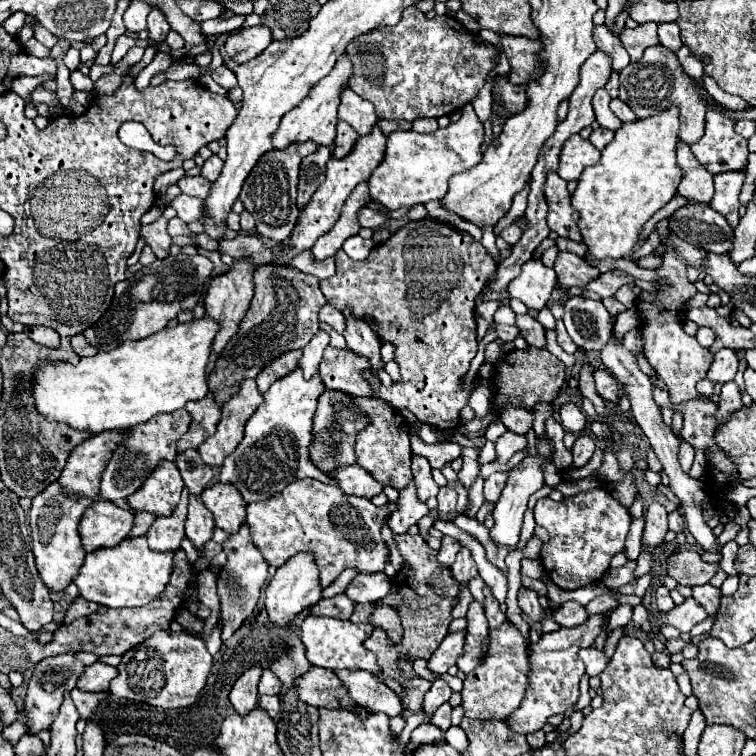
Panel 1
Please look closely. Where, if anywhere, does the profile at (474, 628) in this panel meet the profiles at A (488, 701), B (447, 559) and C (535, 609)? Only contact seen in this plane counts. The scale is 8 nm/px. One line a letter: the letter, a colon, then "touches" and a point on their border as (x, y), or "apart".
A: touches (484, 656)
B: apart
C: apart

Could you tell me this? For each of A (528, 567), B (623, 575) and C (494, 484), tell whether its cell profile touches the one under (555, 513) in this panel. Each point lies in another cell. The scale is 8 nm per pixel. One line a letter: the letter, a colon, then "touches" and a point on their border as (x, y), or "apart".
A: touches (542, 565)
B: touches (604, 574)
C: apart

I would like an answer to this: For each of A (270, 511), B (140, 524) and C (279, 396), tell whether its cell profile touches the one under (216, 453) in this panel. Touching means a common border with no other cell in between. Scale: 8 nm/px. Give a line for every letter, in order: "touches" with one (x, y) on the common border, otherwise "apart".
A: apart
B: apart
C: touches (243, 432)

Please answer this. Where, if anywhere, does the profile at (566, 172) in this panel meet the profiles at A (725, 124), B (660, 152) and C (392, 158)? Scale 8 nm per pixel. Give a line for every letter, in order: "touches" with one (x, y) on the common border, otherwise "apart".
A: apart
B: touches (590, 165)
C: apart

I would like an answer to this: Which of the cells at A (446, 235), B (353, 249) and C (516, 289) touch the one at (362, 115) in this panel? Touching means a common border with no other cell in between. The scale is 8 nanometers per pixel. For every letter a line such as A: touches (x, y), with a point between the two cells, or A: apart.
A: apart
B: apart
C: apart

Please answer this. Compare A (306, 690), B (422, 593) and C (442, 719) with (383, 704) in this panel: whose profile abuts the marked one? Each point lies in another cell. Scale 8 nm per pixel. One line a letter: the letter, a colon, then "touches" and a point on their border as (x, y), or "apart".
A: touches (346, 688)
B: touches (402, 706)
C: apart

